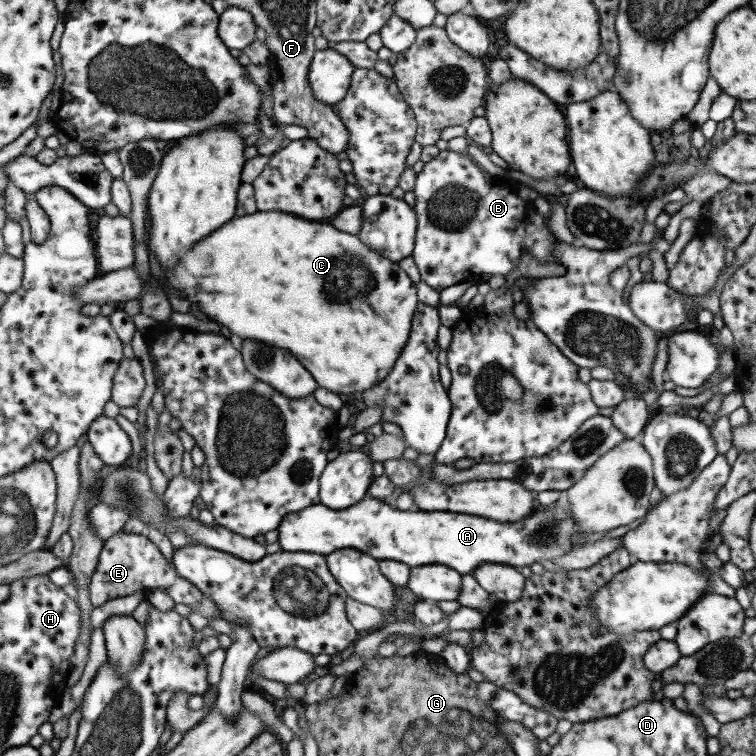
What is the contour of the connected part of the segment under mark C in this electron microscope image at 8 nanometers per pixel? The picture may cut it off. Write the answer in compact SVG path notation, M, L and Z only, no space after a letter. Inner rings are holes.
M277 210L229 219L187 247L179 261L171 267L163 267L159 276L149 273L149 280L164 294L167 284L171 294L175 292L179 298L193 302L213 322L225 326L235 336L251 338L293 354L321 388L343 398L351 396L351 392L363 393L387 376L407 342L412 314L418 303L416 285L398 263L369 249L357 235L344 233L329 223ZM369 292L375 296L371 306L365 300Z

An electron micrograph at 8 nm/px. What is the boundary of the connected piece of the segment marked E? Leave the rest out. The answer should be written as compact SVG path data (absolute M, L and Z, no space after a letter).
M117 532L103 541L103 547L97 558L93 574L88 584L89 600L92 607L99 606L107 600L132 594L137 590L147 590L148 597L152 598L154 592L165 589L167 596L173 604L186 604L191 611L204 616L207 620L220 617L221 612L211 598L205 597L185 578L181 578L172 564L169 564L163 555L142 534L127 534Z

